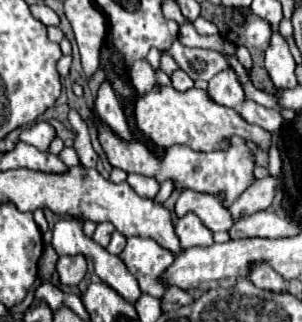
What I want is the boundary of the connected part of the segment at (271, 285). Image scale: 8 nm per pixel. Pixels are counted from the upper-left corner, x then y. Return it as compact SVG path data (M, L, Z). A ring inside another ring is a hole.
M256 264L252 266L248 278L254 282L254 286L270 292L286 292L286 282L282 280L280 274L276 274L268 264Z

